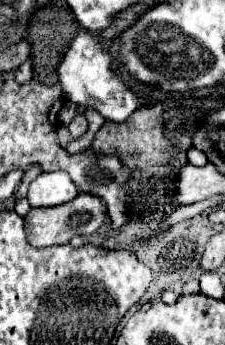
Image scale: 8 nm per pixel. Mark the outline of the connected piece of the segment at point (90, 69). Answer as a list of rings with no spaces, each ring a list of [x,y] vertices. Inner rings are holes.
[[[82,31],[76,35],[68,53],[58,63],[56,73],[62,83],[64,97],[68,101],[72,101],[76,105],[84,105],[84,107],[94,107],[104,119],[112,119],[112,121],[120,123],[120,121],[128,119],[128,115],[134,113],[136,109],[150,105],[150,101],[140,99],[132,89],[128,89],[122,83],[122,79],[112,73],[110,63],[112,63],[112,59],[110,59],[108,51],[102,49],[98,35],[90,33],[90,31]]]

